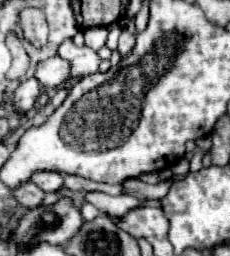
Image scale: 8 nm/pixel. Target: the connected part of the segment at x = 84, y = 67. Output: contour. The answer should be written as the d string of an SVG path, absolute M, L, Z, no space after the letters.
M66 40L66 42L58 48L58 54L72 64L72 76L74 76L74 78L82 78L82 76L86 76L86 74L98 72L98 64L102 62L102 58L100 58L94 50L90 50L88 46L76 48L76 46L72 44L72 40Z

